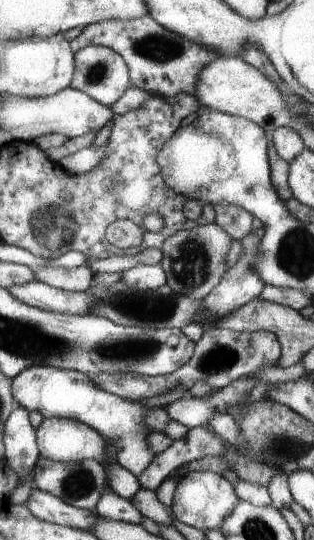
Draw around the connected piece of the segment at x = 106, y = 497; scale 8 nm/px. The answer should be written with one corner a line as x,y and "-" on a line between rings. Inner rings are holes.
107,480
108,489
102,494
98,506
93,510
99,517
126,523
139,523
144,517
140,510
137,510
127,499
116,495

